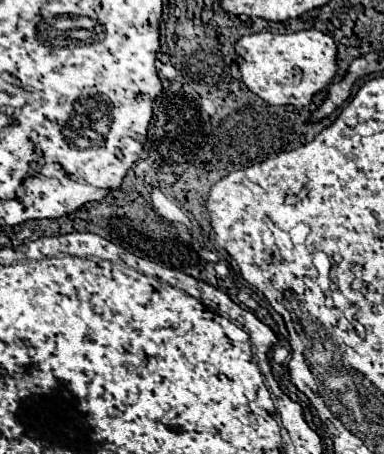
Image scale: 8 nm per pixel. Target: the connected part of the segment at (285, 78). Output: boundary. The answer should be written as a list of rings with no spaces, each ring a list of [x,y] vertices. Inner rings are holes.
[[[321,31],[297,33],[253,33],[243,35],[235,43],[237,63],[245,87],[271,105],[305,107],[337,73],[337,47],[333,39]]]

